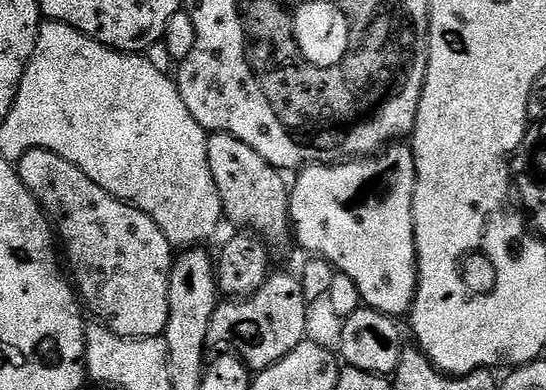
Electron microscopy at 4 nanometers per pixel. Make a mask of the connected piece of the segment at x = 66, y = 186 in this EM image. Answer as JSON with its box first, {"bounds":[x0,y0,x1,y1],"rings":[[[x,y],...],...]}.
{"bounds":[16,147,172,339],"rings":[[[34,147],[24,153],[16,166],[22,184],[36,197],[60,240],[85,310],[125,339],[159,338],[168,325],[172,248],[156,221],[100,189],[76,165],[51,151]]]}

